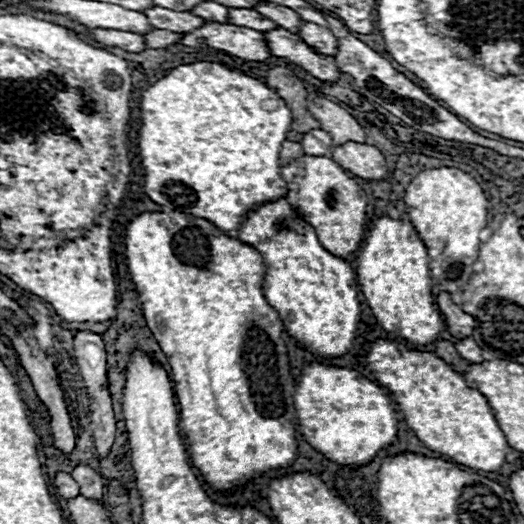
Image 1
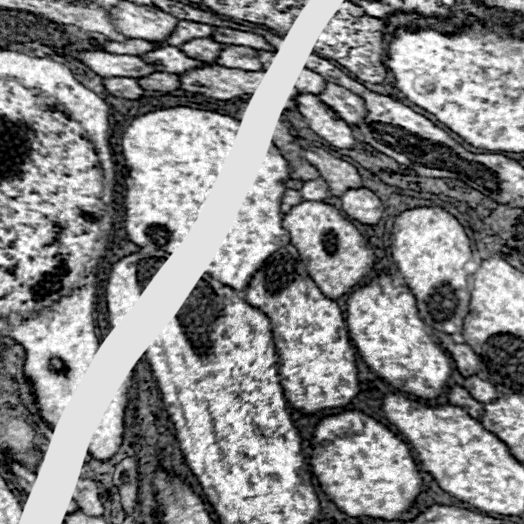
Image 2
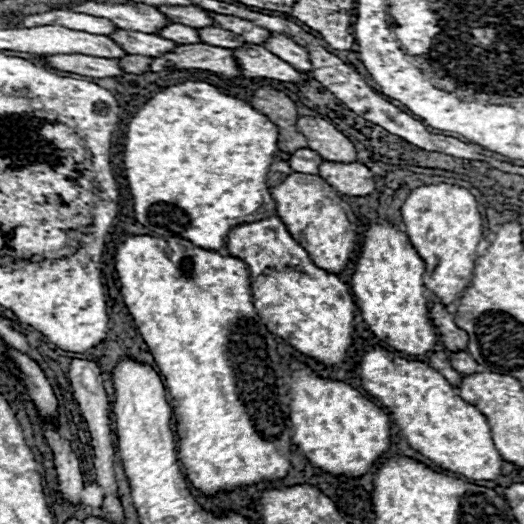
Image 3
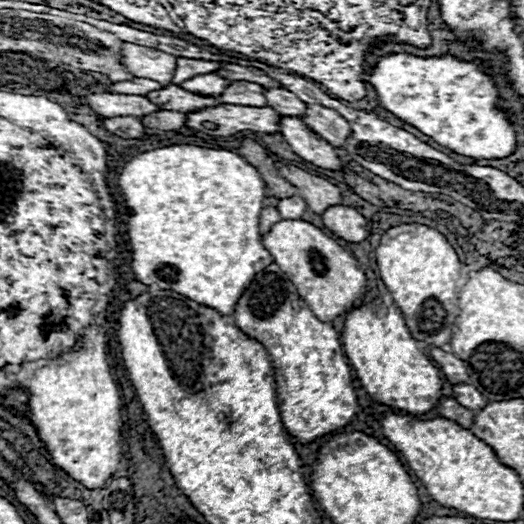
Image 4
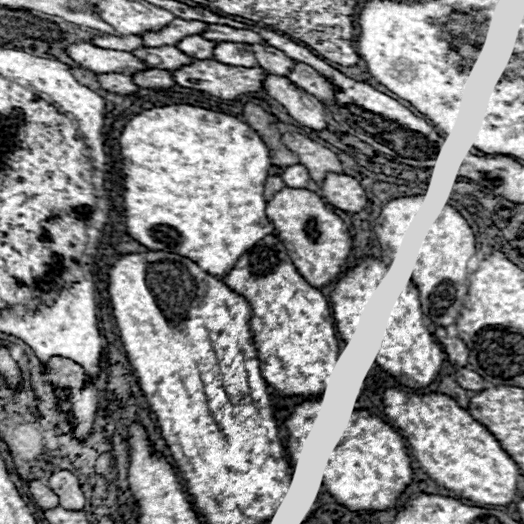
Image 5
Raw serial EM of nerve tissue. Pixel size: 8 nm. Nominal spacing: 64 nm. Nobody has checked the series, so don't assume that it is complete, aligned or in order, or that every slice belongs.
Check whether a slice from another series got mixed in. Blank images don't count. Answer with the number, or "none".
none

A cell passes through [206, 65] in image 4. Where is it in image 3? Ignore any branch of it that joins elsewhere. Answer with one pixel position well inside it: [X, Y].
[126, 17]

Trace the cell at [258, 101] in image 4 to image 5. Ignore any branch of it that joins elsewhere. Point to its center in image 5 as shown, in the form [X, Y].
[231, 53]

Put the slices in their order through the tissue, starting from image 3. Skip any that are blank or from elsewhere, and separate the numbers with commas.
3, 1, 5, 2, 4

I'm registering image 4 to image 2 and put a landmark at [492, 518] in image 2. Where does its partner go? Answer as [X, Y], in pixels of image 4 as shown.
[485, 522]

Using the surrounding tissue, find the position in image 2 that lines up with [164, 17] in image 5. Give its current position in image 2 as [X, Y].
[166, 16]

